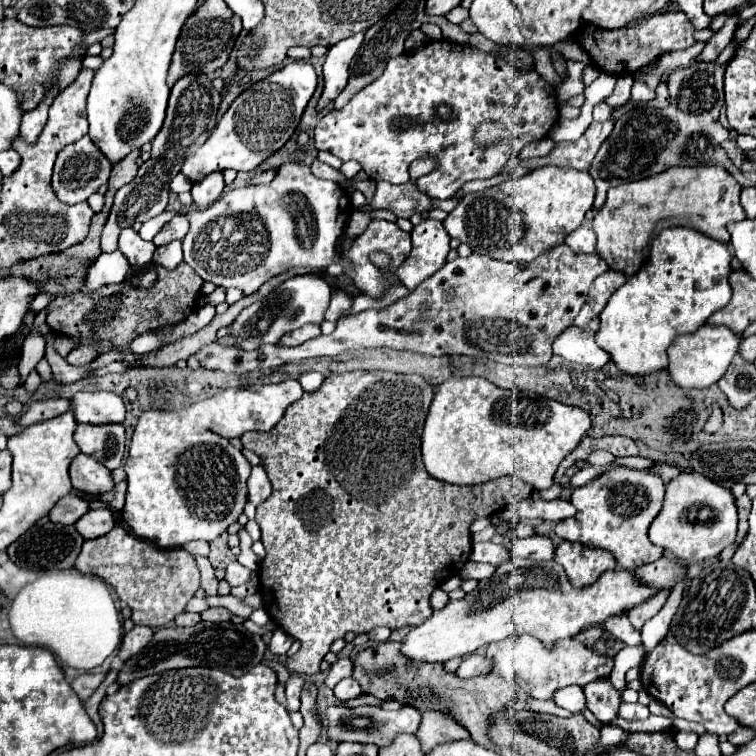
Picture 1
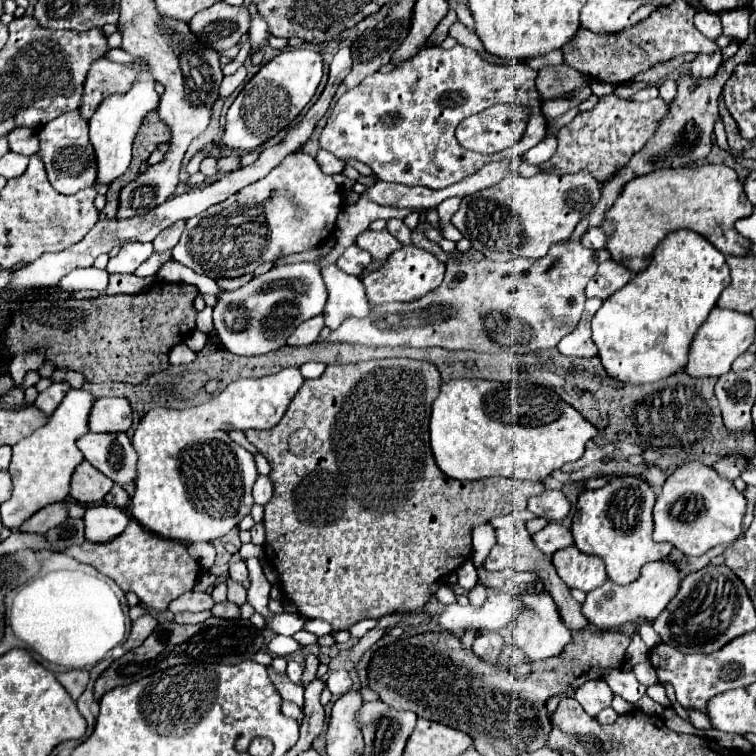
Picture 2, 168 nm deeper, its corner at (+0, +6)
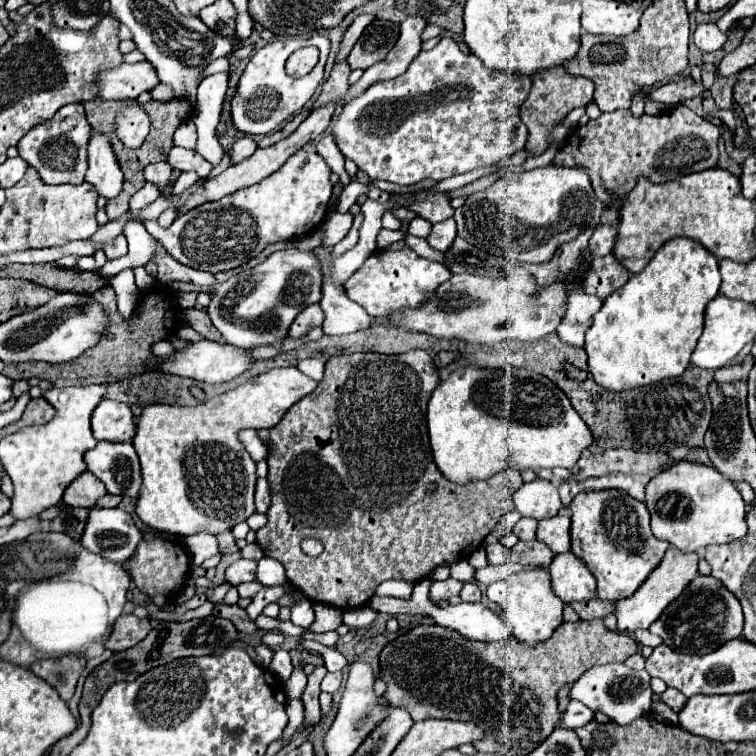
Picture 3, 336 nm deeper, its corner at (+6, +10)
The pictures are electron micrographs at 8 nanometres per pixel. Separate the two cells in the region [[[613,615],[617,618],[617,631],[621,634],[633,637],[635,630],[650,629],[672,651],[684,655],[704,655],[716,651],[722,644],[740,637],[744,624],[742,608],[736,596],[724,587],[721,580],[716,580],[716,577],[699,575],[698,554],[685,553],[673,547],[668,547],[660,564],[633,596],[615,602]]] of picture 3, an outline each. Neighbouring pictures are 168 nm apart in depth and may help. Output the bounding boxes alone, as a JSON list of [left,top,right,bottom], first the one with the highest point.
[[614,547,699,637],[649,575,744,655]]

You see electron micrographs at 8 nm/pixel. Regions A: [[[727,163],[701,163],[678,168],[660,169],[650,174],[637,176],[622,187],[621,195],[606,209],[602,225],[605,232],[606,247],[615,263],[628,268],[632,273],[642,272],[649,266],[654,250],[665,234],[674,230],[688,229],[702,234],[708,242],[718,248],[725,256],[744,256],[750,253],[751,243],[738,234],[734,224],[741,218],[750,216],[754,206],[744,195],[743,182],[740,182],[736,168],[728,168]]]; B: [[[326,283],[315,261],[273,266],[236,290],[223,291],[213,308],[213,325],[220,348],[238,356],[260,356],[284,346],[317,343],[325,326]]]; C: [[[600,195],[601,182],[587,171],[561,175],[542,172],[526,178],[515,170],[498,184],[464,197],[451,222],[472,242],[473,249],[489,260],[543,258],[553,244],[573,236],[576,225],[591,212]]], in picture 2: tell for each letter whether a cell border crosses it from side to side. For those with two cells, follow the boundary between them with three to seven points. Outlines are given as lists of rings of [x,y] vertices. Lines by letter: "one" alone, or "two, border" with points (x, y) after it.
A: one
B: two, border (322, 315), (314, 315), (303, 321), (287, 338), (287, 344)
C: one

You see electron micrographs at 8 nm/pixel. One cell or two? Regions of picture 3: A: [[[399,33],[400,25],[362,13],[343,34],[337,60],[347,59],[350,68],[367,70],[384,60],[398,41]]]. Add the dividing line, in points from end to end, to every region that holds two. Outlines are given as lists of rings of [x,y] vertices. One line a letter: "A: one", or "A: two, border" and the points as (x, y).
A: two, border (375, 17), (361, 32), (359, 38), (348, 52), (347, 58)

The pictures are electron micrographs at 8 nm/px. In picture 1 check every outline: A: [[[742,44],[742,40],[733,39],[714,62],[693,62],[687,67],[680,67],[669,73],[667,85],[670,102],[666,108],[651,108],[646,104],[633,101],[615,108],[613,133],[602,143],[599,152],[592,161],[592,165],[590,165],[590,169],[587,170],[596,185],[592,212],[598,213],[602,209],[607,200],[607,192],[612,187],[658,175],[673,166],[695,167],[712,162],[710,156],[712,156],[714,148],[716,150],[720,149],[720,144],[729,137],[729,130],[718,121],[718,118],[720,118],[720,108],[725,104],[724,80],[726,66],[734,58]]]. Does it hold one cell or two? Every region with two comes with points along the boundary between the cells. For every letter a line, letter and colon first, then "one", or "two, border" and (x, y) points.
A: one

